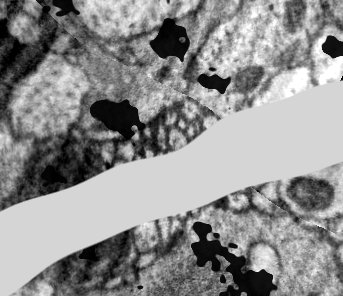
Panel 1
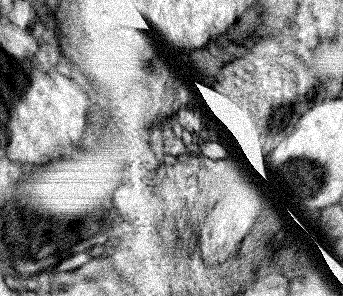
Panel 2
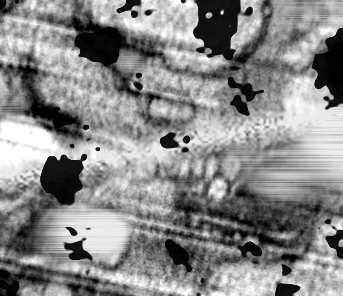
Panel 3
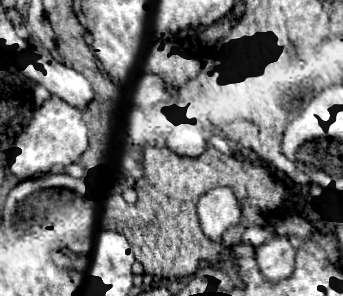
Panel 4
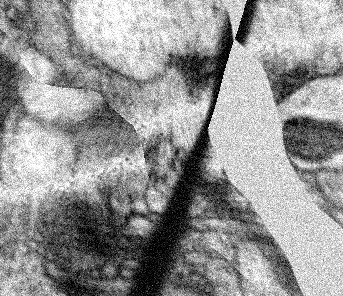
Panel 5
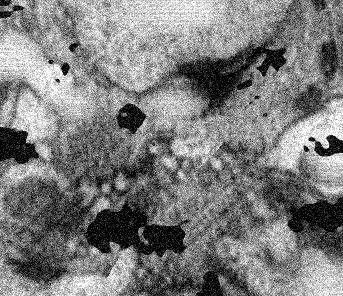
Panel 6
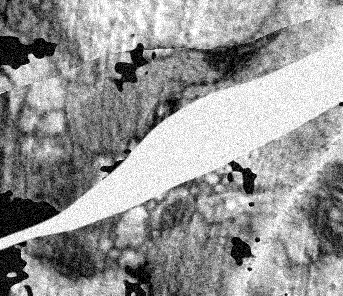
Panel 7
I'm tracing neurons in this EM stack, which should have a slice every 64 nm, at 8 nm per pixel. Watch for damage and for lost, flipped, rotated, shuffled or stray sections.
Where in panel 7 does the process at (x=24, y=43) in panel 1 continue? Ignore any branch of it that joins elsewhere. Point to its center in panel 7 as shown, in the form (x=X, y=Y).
(x=32, y=72)

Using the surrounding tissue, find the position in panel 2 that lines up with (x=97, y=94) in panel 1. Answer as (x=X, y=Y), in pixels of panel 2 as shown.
(x=102, y=111)

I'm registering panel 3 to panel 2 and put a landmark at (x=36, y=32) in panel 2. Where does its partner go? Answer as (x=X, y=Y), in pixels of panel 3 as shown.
(x=317, y=17)

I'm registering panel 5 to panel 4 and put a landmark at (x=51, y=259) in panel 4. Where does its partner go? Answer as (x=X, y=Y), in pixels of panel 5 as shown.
(x=49, y=276)

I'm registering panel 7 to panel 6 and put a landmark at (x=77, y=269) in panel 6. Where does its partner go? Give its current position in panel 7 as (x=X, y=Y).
(x=110, y=271)

